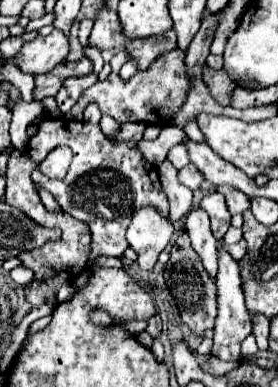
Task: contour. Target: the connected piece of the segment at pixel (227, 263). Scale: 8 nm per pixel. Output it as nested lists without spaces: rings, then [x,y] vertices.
[[[218,245],[218,279],[216,279],[216,287],[218,287],[218,317],[216,317],[216,327],[214,327],[214,347],[212,347],[212,355],[222,359],[222,361],[234,361],[240,355],[240,343],[252,333],[252,323],[250,323],[250,315],[246,315],[246,305],[242,299],[242,289],[240,289],[240,271],[238,271],[238,263]]]

